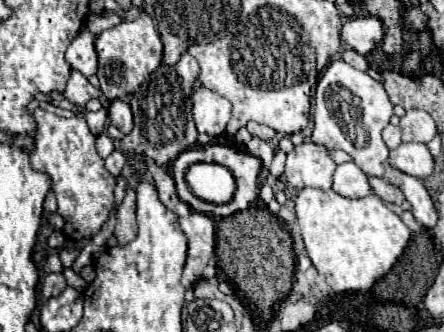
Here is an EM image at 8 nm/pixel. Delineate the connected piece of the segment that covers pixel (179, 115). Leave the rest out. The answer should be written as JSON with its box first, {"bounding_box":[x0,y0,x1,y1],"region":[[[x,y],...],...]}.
{"bounding_box":[121,53,199,167],"region":[[[183,53],[177,65],[169,67],[161,63],[161,67],[153,73],[153,77],[149,77],[131,95],[129,105],[133,111],[135,127],[129,135],[125,135],[125,139],[121,139],[121,151],[143,153],[155,159],[159,167],[163,167],[169,165],[177,157],[177,153],[185,151],[187,147],[193,147],[197,143],[197,129],[191,113],[191,93],[197,75],[199,75],[199,63],[189,53]]]}

